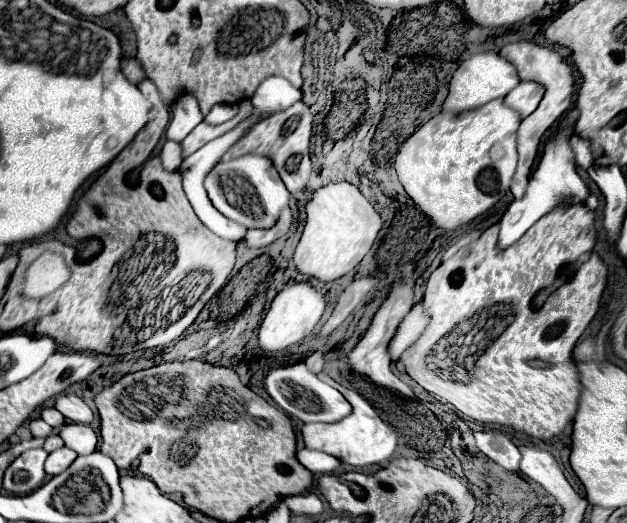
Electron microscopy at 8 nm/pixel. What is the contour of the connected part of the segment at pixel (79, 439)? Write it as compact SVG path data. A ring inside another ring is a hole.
M66 423L60 433L58 433L64 441L66 447L74 449L78 455L88 455L96 449L96 433L92 431L92 427L82 425L82 423Z

